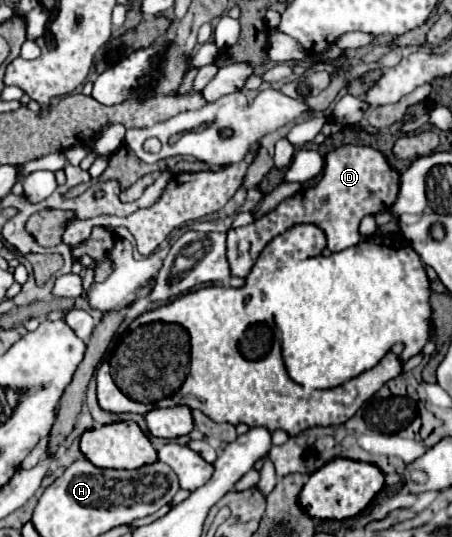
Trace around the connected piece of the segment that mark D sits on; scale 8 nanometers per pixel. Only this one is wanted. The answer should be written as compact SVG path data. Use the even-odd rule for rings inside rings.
M343 145L325 155L319 183L281 201L277 209L255 219L251 225L227 231L227 261L233 277L247 277L259 253L277 235L299 223L317 225L327 237L327 249L343 251L361 241L359 223L365 215L389 211L399 193L399 173L387 163L381 151L363 145Z

